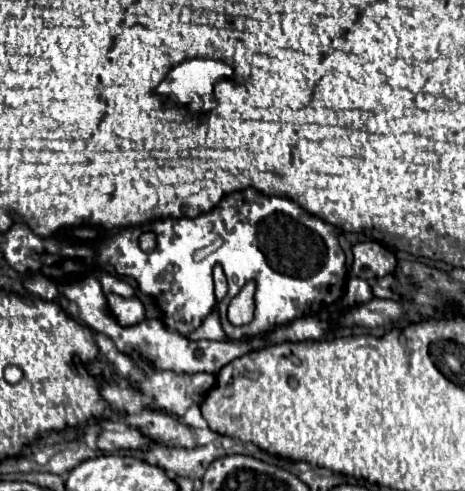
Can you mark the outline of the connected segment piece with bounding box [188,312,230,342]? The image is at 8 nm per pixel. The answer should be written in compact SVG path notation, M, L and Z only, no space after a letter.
M214 312L212 316L208 316L206 322L204 322L196 332L188 334L188 338L190 338L190 340L202 340L202 338L208 338L208 340L222 340L222 342L230 340L230 338L224 334L224 330L222 330L216 312Z

